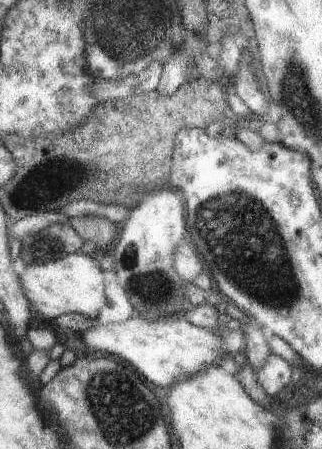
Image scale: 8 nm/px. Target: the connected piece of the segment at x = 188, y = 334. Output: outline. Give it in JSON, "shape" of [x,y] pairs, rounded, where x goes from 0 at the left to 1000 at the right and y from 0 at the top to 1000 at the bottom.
{"shape":[[[413,702],[391,715],[366,719],[289,724],[248,742],[248,759],[280,793],[320,791],[351,795],[410,817],[460,853],[516,862],[627,817],[677,811],[696,815],[683,800],[680,753],[655,739],[575,719],[559,706],[516,706],[497,713]]]}

